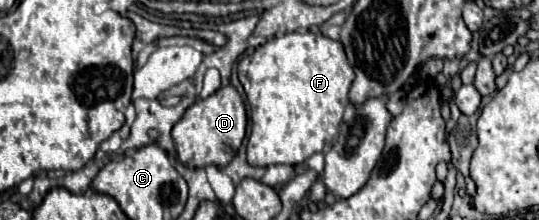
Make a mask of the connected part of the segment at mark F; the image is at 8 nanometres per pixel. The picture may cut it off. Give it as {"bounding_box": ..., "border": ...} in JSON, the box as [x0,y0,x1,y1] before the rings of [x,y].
{"bounding_box":[237,31,355,165],"border":[[[311,31],[277,35],[245,55],[237,73],[251,105],[249,165],[299,165],[333,143],[349,101],[349,87],[355,79],[339,41]]]}

